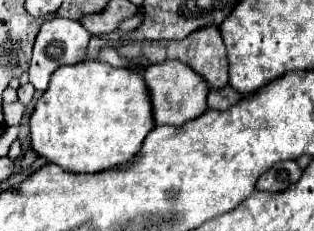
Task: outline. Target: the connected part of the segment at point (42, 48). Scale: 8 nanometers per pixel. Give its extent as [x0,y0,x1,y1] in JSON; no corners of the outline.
[28,17,90,91]

